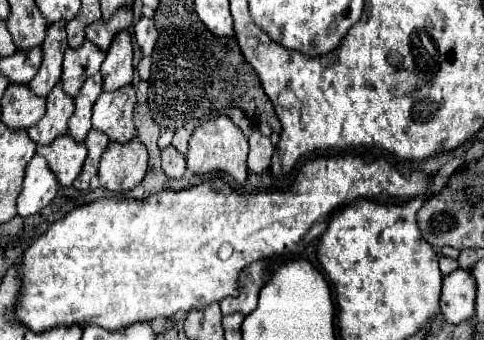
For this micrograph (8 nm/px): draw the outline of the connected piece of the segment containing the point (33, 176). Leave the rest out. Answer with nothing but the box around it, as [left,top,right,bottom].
[18,155,58,217]

